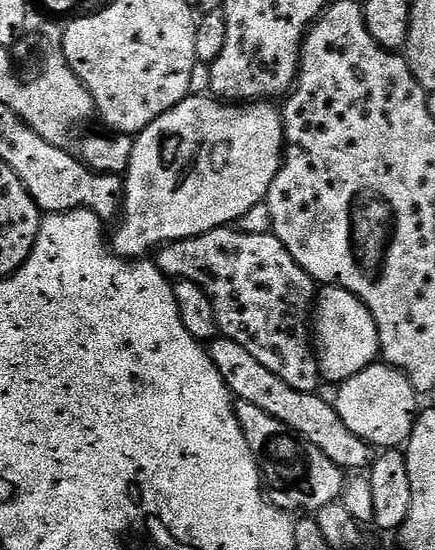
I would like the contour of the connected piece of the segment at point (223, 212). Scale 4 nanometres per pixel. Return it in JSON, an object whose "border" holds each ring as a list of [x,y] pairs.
{"border":[[[194,93],[180,100],[171,111],[164,113],[159,119],[152,121],[152,125],[148,125],[143,131],[138,132],[132,149],[132,161],[128,165],[124,176],[122,209],[120,218],[116,223],[118,228],[114,231],[114,239],[112,235],[113,254],[119,255],[121,259],[138,261],[143,257],[149,256],[146,254],[150,250],[151,254],[155,249],[164,247],[168,243],[175,243],[181,239],[191,239],[197,235],[215,231],[217,227],[228,227],[237,224],[238,219],[244,217],[244,213],[248,213],[248,209],[252,209],[257,203],[265,200],[276,173],[281,169],[286,138],[282,132],[282,112],[273,102],[250,101],[245,105],[231,105],[229,102],[219,101],[217,98],[203,95]]]}

